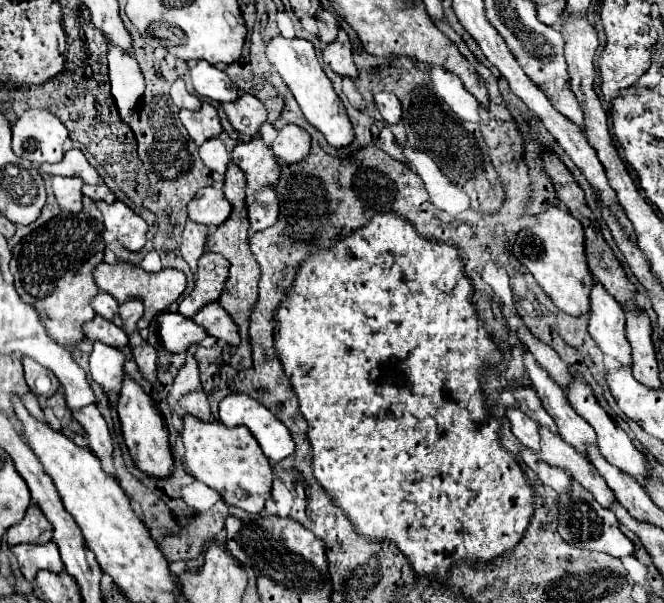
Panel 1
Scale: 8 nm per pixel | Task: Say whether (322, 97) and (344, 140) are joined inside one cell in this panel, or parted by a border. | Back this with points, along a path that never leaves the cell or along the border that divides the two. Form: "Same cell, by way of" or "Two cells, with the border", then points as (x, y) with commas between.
Same cell, by way of (329, 124)

